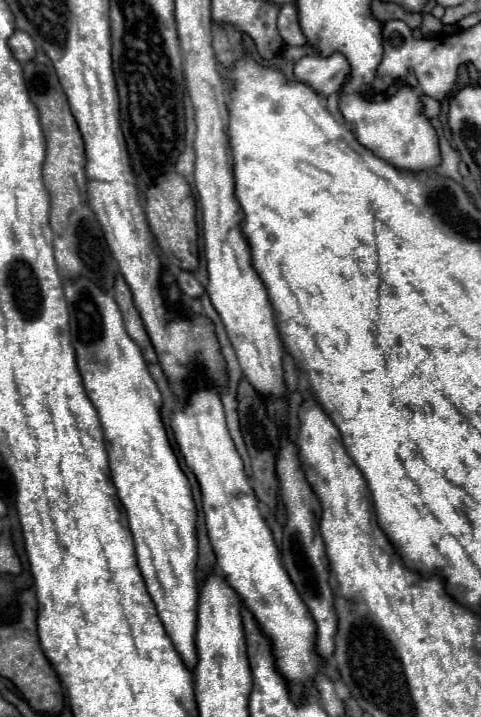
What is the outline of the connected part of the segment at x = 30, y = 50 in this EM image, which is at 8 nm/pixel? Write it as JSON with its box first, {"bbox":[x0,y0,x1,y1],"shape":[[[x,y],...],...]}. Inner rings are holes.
{"bbox":[9,30,35,64],"shape":[[[15,30],[15,34],[9,38],[9,48],[21,64],[35,58],[35,42],[31,40],[31,36],[27,36],[27,32]]]}

